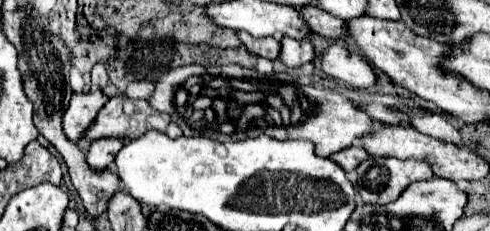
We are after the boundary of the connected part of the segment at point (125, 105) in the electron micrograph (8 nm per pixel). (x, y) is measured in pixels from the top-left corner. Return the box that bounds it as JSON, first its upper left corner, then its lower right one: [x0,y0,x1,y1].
[79,95,179,149]

